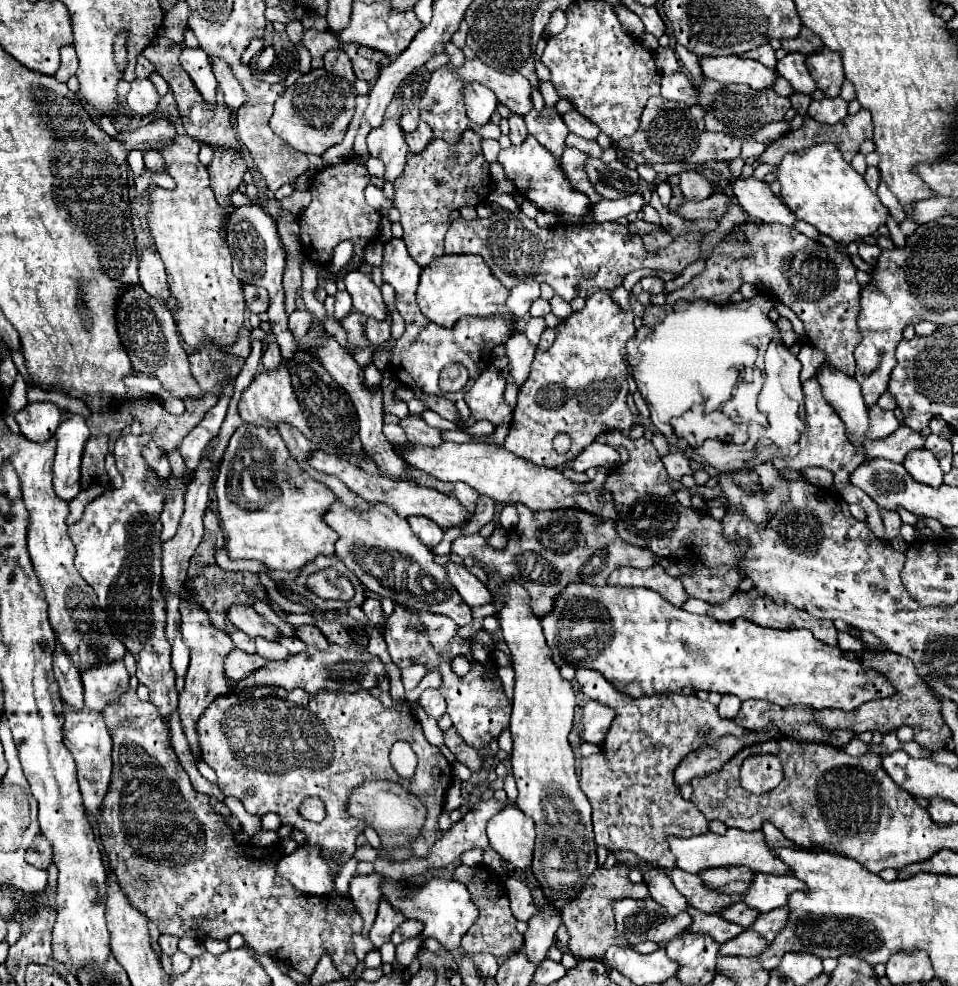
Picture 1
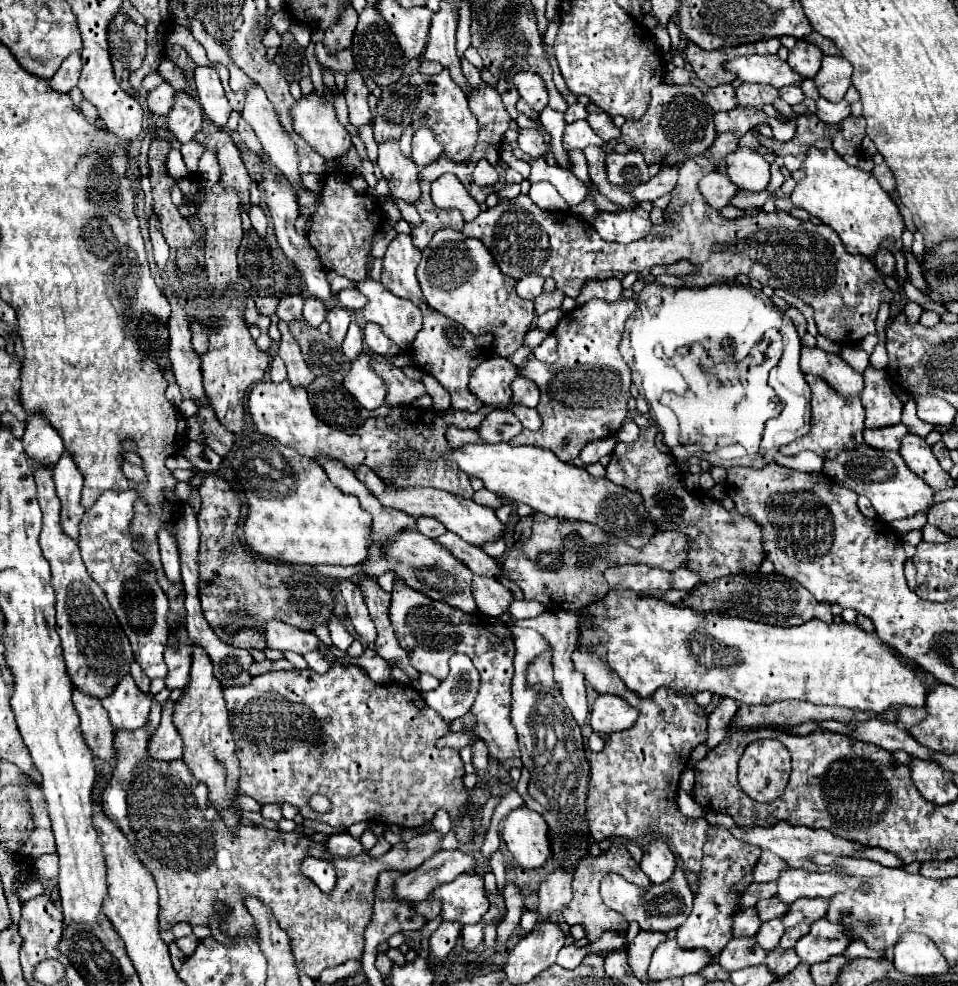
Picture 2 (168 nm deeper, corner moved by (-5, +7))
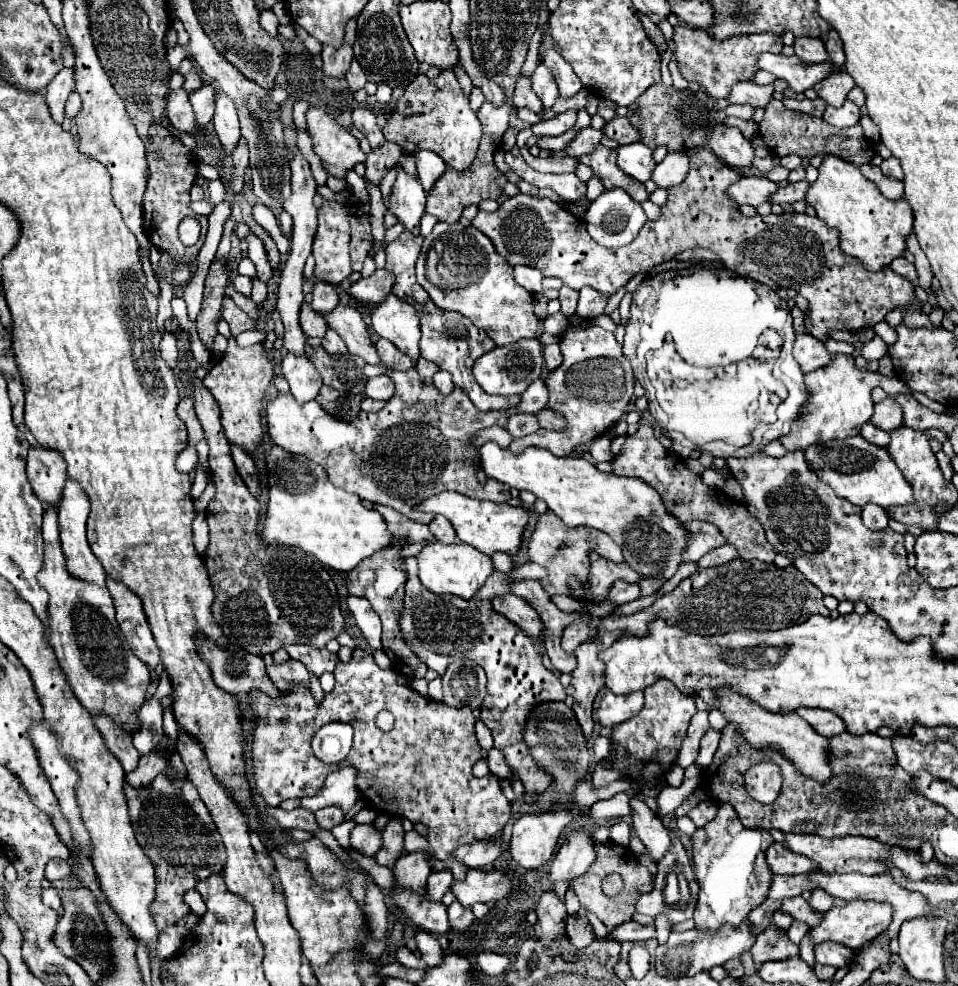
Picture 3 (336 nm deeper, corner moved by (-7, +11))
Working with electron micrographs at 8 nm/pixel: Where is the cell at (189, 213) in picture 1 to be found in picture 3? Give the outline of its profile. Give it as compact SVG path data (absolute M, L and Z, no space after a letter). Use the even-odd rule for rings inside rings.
M228 340L228 348L224 356L202 380L222 410L222 428L228 440L242 446L246 452L252 452L254 444L258 444L264 436L260 410L262 410L264 394L270 388L270 382L274 376L276 376L274 366L260 342L248 348L240 348L236 340Z

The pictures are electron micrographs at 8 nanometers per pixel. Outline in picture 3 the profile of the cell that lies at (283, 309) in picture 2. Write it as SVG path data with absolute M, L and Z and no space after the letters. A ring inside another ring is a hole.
M304 302L300 308L300 326L310 338L322 338L322 334L326 332L326 320L318 312L314 312L308 302Z

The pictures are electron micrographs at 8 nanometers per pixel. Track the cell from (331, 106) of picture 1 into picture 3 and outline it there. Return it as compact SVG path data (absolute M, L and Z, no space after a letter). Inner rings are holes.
M310 106L306 120L314 152L322 158L324 168L332 176L344 178L348 168L354 168L356 162L364 162L366 154L360 150L358 140L344 130L324 106Z

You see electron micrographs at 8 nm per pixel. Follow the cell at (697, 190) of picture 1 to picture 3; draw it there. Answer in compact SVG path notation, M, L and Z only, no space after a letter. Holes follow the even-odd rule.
M742 176L738 182L734 182L730 188L726 188L726 196L738 204L750 204L758 206L768 200L772 192L776 192L776 184L768 178L760 176Z

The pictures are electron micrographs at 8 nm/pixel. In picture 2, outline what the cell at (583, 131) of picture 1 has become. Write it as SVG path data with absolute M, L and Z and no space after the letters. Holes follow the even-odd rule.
M604 112L590 114L588 116L588 124L592 126L592 130L596 134L600 134L600 138L604 138L604 142L612 142L612 140L620 138L620 130L614 126L612 118L608 114L604 114Z

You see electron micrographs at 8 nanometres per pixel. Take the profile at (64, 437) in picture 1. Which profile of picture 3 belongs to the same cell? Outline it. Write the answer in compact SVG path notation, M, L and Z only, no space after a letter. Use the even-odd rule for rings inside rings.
M68 478L66 486L64 486L64 492L62 492L62 498L58 502L58 520L60 520L62 550L66 552L68 568L70 568L70 572L74 576L80 576L86 582L94 582L94 584L104 586L106 572L104 572L102 564L98 562L98 558L92 554L92 550L88 546L88 540L86 540L86 518L88 518L88 512L90 512L90 502L88 502L88 496L84 494L80 482L76 482L74 478Z

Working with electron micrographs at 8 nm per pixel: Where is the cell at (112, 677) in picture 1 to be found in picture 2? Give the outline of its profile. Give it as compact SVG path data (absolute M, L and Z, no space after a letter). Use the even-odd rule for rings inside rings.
M126 676L120 680L112 696L102 700L102 706L108 710L114 728L138 730L146 726L152 702L154 698L150 694L140 692L132 676Z

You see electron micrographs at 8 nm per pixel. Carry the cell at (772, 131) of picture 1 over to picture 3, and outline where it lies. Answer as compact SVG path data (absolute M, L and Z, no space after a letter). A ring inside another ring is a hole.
M730 104L724 112L726 112L726 116L736 116L736 118L742 118L742 120L752 120L752 116L754 116L754 108L748 106L748 104L742 104L742 106Z

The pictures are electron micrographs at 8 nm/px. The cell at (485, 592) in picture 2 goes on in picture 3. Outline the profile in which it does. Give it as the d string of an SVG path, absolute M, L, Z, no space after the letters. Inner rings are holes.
M504 594L504 596L494 596L490 602L498 614L510 618L510 622L520 626L526 634L530 634L532 638L540 636L540 618L536 610L528 606L526 600L514 594Z

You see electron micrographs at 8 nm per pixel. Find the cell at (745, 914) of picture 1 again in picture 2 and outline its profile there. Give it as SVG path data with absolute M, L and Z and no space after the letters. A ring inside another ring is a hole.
M766 898L766 900L760 900L756 904L758 908L758 916L762 922L766 920L772 920L772 918L782 918L784 916L784 910L788 910L788 904L786 902L780 902L780 898Z

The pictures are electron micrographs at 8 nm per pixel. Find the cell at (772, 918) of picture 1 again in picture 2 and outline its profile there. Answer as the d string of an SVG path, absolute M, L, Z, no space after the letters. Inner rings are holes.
M800 898L790 906L790 912L782 918L786 928L792 928L796 924L814 924L818 918L822 918L828 912L828 900L824 898Z

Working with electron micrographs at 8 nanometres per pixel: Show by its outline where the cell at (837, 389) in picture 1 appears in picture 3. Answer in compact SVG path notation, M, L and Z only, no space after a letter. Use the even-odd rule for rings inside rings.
M798 334L796 336L794 358L800 364L802 372L812 372L812 370L828 366L832 362L832 354L812 334Z

